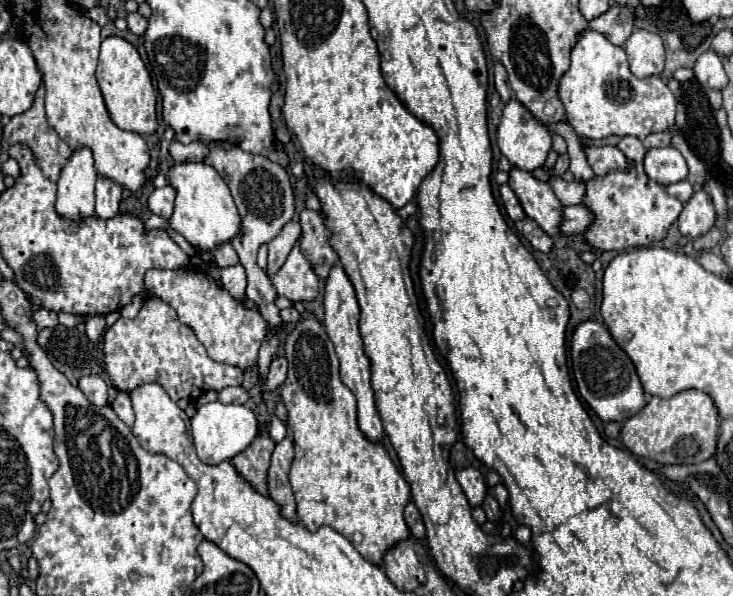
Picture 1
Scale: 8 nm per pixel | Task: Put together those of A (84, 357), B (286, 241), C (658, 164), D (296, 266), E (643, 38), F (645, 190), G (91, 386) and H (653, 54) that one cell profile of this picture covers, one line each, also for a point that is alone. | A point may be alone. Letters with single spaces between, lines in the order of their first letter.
A
B
C
D
E H
F
G

